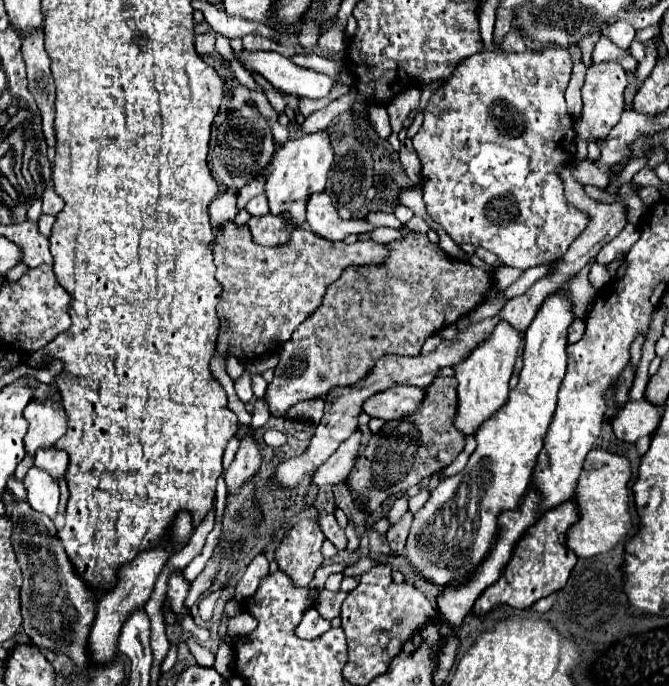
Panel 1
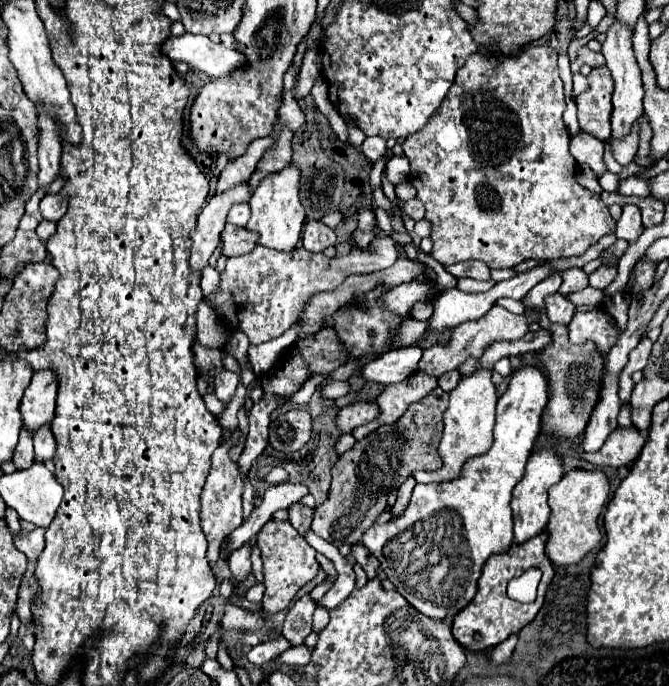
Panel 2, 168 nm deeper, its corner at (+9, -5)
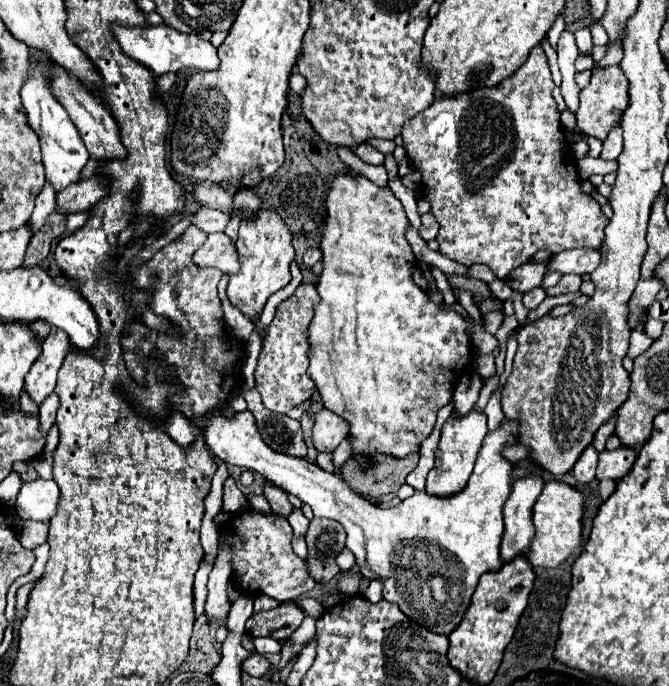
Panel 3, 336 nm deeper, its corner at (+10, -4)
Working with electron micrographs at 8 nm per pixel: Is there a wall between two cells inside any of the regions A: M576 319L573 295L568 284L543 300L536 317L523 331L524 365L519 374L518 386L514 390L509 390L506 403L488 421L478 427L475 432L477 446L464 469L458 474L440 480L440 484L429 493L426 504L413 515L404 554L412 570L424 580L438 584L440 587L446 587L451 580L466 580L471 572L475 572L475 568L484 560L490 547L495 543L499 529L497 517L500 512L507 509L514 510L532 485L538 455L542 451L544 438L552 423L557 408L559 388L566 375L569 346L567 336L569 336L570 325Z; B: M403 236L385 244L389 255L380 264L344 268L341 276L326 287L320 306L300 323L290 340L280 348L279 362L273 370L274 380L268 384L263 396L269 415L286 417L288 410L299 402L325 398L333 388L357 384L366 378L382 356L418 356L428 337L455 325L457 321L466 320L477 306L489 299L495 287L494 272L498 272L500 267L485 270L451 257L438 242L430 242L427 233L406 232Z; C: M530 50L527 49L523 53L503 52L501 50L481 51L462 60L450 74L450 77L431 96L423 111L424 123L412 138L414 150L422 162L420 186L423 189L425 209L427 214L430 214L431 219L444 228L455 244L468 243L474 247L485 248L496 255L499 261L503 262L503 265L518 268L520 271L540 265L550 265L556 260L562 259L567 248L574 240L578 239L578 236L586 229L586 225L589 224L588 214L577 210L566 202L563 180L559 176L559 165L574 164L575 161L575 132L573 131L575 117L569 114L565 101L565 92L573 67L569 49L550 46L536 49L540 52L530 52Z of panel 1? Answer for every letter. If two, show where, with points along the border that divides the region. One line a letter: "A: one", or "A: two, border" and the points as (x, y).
A: one
B: one
C: one

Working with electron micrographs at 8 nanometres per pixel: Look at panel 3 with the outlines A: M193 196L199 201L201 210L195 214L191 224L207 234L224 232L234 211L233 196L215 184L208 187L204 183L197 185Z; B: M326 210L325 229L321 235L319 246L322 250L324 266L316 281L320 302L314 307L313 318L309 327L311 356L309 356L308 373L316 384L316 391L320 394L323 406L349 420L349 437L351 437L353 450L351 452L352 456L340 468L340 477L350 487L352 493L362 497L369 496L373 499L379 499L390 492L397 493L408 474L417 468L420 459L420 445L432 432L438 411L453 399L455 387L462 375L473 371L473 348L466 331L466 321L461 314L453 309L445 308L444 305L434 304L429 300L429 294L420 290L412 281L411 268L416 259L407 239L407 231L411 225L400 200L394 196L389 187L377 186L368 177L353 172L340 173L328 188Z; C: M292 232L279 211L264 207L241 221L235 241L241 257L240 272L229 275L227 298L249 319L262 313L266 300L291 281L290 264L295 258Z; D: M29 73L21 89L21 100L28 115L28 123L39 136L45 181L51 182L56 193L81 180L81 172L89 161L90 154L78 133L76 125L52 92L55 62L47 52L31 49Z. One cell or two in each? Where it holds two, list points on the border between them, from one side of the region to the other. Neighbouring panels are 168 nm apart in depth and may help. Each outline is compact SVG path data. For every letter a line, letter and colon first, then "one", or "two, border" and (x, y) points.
A: two, border (201, 208), (221, 208), (231, 214)
B: two, border (418, 451), (412, 451), (401, 457), (377, 452), (364, 463), (352, 456)
C: one
D: one

